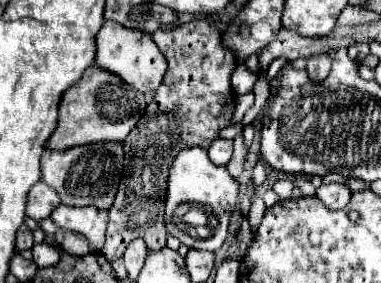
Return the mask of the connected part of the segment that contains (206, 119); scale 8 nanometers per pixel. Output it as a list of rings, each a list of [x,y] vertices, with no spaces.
[[[198,18],[198,20],[190,20],[190,22],[176,22],[176,24],[172,24],[172,26],[166,26],[166,28],[156,30],[156,32],[154,32],[154,42],[160,46],[160,50],[162,50],[164,56],[168,58],[168,72],[166,72],[166,78],[164,78],[164,82],[160,84],[160,88],[156,90],[154,100],[146,106],[144,116],[140,118],[140,122],[132,128],[132,132],[130,132],[130,134],[126,136],[126,140],[124,140],[124,158],[126,158],[126,160],[124,160],[124,178],[120,180],[120,186],[118,186],[118,194],[116,194],[114,204],[112,204],[112,208],[108,210],[108,214],[110,214],[110,224],[108,224],[108,230],[106,230],[106,244],[104,244],[104,248],[100,250],[110,262],[114,262],[116,258],[120,258],[120,256],[124,254],[126,246],[132,242],[132,238],[138,238],[140,234],[142,234],[142,238],[146,240],[146,244],[148,244],[150,250],[162,250],[162,248],[166,246],[166,234],[168,234],[168,232],[166,232],[166,222],[164,222],[164,200],[166,200],[166,190],[168,190],[168,168],[172,166],[174,156],[178,154],[178,146],[180,146],[180,148],[192,148],[192,146],[210,148],[210,144],[220,136],[220,130],[232,124],[232,116],[234,116],[234,108],[236,108],[236,94],[234,94],[234,88],[232,88],[230,78],[232,78],[232,72],[236,70],[238,62],[236,62],[236,56],[222,44],[222,32],[216,28],[214,22],[210,22],[210,20],[206,20],[206,18]]]

